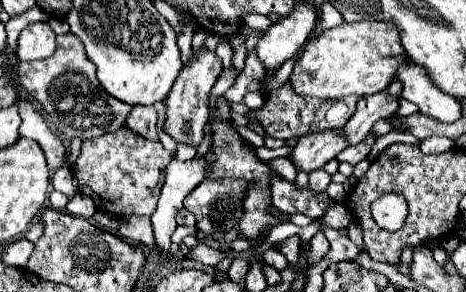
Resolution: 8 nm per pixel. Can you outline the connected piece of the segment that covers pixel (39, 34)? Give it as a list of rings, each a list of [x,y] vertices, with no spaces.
[[[36,22],[22,30],[18,40],[20,60],[42,60],[48,58],[56,48],[56,34],[48,22]]]

